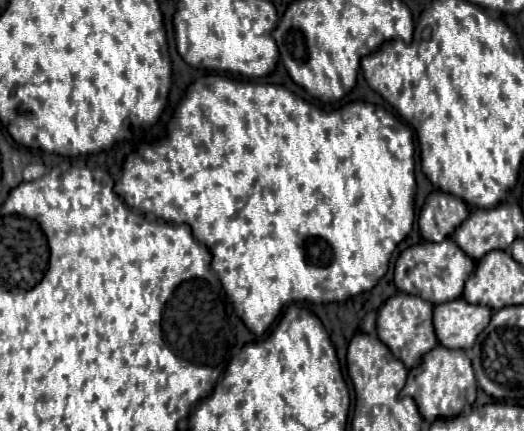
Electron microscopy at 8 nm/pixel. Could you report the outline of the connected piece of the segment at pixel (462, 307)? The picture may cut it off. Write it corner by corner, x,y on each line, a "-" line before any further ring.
463,297
433,307
433,325
441,345
449,349
469,349
477,335
489,325
491,309
471,305

